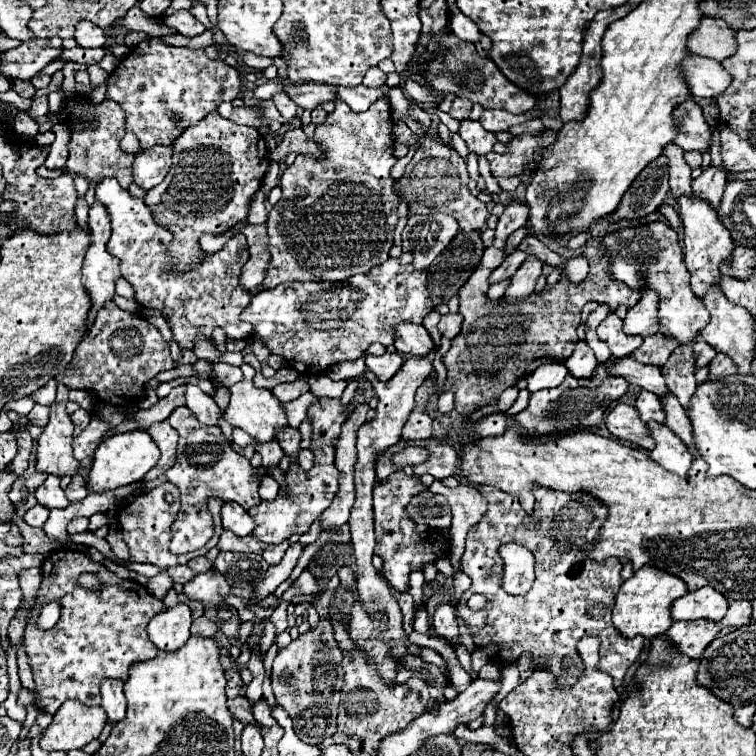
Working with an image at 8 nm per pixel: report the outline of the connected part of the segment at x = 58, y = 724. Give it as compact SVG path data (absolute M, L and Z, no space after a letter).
M66 701L52 723L40 735L40 747L44 751L72 751L82 749L86 743L100 737L106 725L106 713L102 707L90 707L78 701Z

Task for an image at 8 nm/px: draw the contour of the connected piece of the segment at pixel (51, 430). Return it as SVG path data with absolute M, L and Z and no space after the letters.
M58 383L58 395L52 405L50 423L44 427L44 433L38 439L38 461L36 469L54 475L74 475L78 461L74 459L72 448L74 425L66 413L68 387Z

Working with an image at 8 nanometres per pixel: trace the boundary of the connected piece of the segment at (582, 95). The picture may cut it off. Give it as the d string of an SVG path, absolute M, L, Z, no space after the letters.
M599 11L590 22L588 30L584 32L580 63L574 73L566 79L566 83L560 87L560 117L562 117L564 123L566 123L566 121L572 121L572 119L580 121L580 119L584 117L584 113L586 113L588 95L590 95L590 91L598 85L598 81L600 81L600 77L602 77L602 70L600 67L602 57L601 40L606 29L613 20L613 11Z

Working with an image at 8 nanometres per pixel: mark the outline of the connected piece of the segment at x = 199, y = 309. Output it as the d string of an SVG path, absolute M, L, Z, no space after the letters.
M106 177L96 185L96 201L102 203L110 215L112 237L108 241L108 251L120 259L122 277L128 279L134 287L136 301L140 305L160 309L168 315L174 339L182 349L194 347L194 337L198 331L210 337L214 327L222 327L228 339L250 337L252 325L240 321L242 309L250 303L250 291L238 285L240 271L250 257L246 249L246 237L242 233L230 237L220 251L204 253L202 261L196 263L190 271L176 273L170 271L168 255L172 233L152 219L142 199L132 197L118 185L118 181Z

